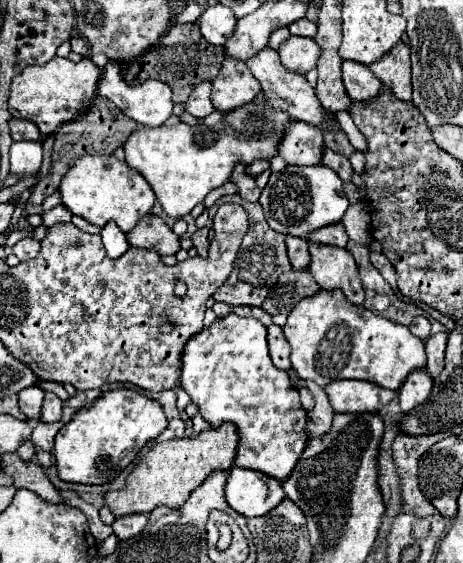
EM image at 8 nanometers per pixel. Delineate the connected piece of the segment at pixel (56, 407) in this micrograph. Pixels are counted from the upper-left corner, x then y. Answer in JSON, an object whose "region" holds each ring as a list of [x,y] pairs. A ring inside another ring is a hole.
{"region":[[[46,392],[46,398],[44,398],[44,408],[42,408],[42,422],[58,422],[62,418],[62,400],[52,394],[52,392]]]}

